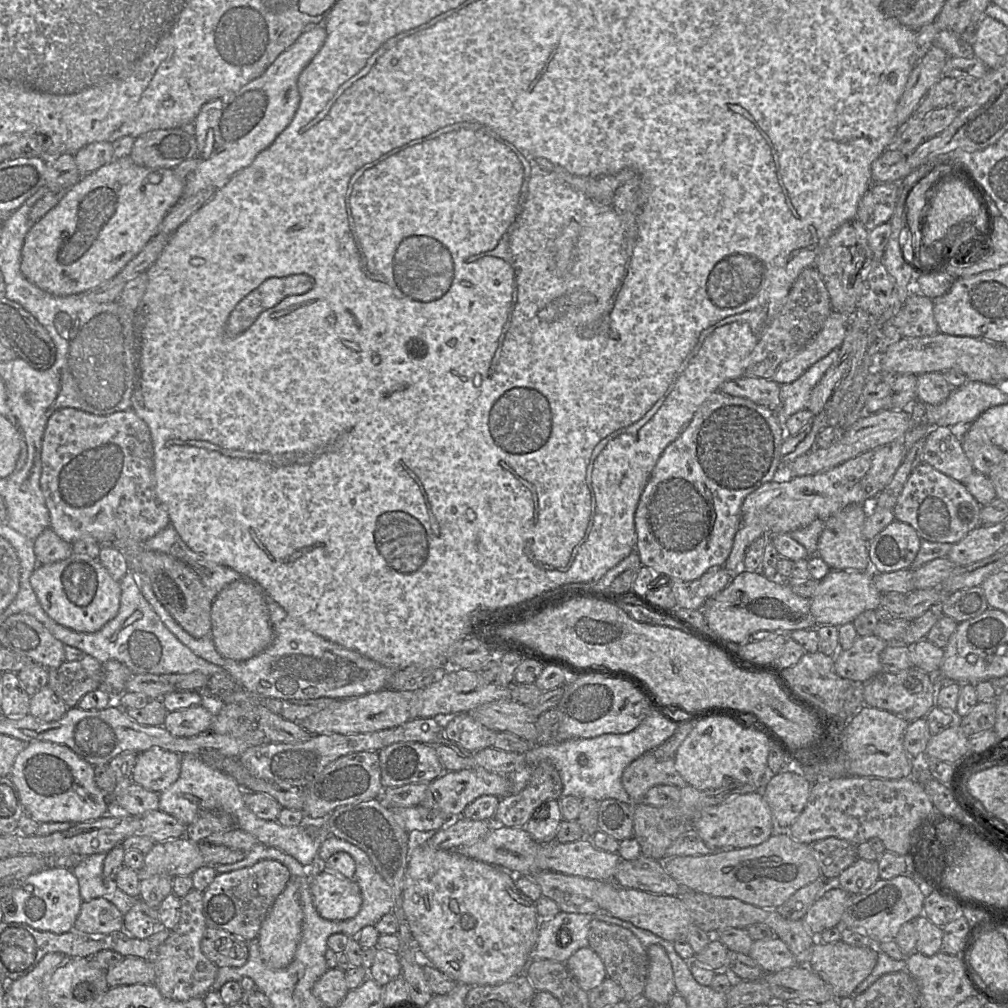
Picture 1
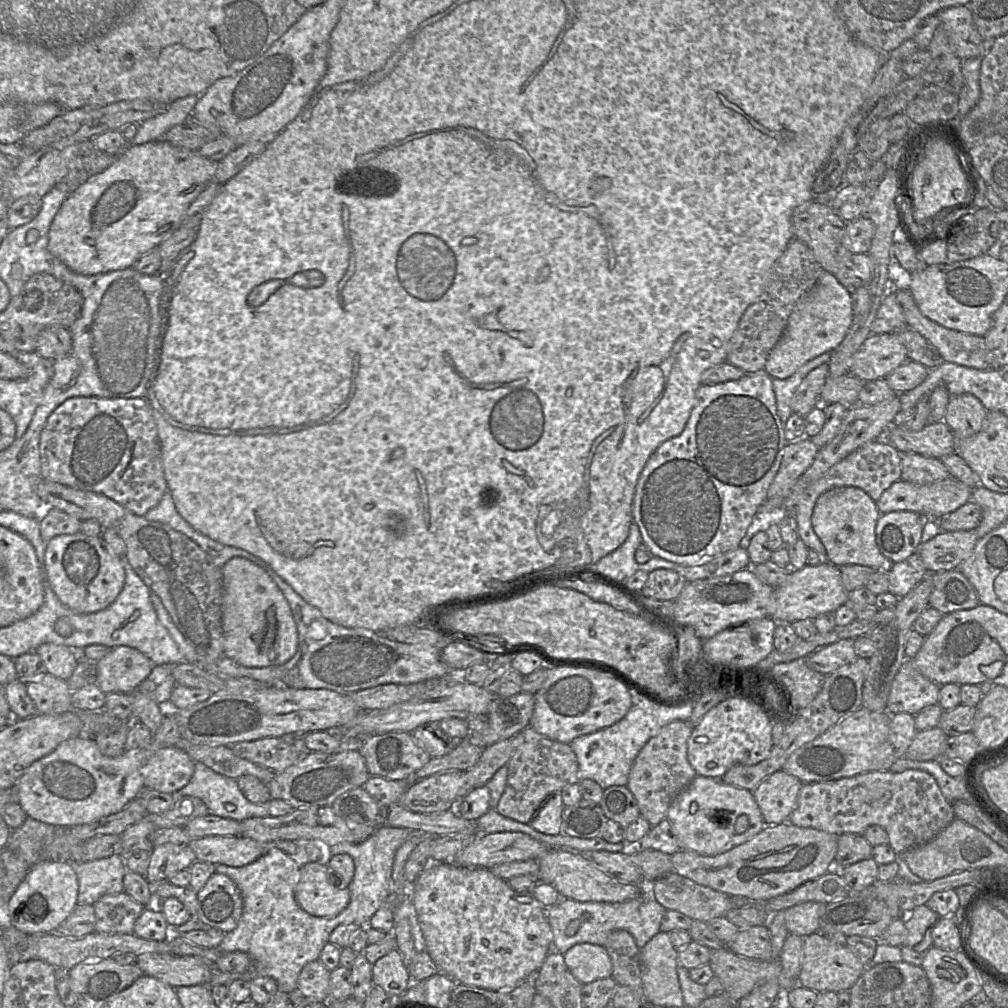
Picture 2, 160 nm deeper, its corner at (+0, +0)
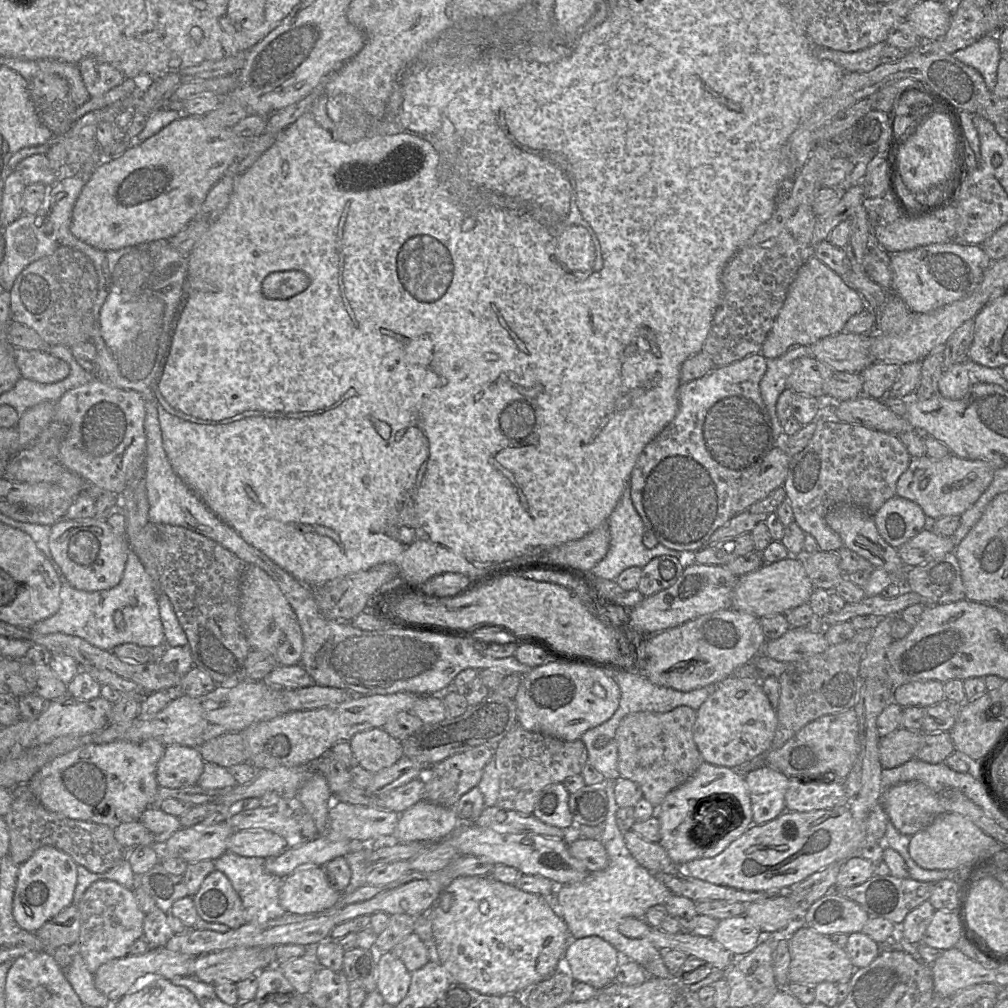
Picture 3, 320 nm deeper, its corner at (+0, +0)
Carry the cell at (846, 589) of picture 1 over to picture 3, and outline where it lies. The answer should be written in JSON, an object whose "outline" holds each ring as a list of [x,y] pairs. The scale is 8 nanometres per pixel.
{"outline":[[[799,557],[765,563],[758,570],[739,576],[733,592],[732,608],[763,618],[784,614],[790,609],[808,603],[814,587]]]}

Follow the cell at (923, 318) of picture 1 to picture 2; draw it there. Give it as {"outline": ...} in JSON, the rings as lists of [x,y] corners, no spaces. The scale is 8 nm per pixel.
{"outline":[[[890,289],[876,312],[870,325],[872,334],[891,334],[907,327],[901,305],[895,295],[895,290]]]}

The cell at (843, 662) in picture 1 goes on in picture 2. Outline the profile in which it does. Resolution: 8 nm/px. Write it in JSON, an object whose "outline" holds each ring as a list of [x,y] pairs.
{"outline":[[[847,638],[815,650],[806,656],[806,663],[811,669],[827,675],[853,662],[857,657],[854,639]]]}

